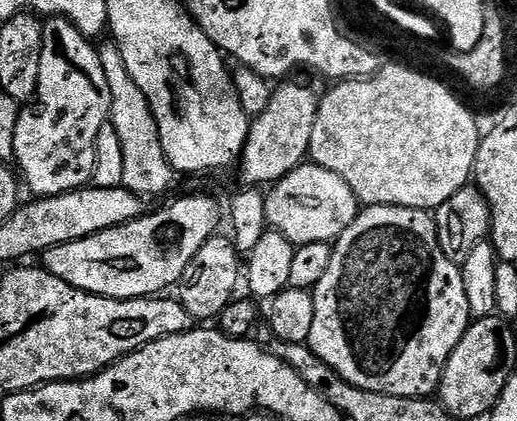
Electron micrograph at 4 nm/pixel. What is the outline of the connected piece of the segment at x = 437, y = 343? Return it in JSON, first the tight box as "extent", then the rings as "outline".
{"extent":[308,205,472,398],"outline":[[[371,205],[363,208],[358,218],[339,235],[332,245],[332,263],[328,263],[328,271],[324,271],[324,279],[314,290],[314,302],[316,303],[316,319],[312,319],[312,335],[308,342],[310,350],[328,367],[332,367],[344,380],[360,387],[364,391],[376,391],[384,395],[396,395],[397,397],[429,398],[437,394],[438,384],[442,378],[444,367],[456,351],[456,343],[464,339],[466,329],[470,326],[472,314],[470,314],[470,293],[466,290],[466,281],[462,278],[463,270],[444,251],[440,251],[438,242],[438,229],[434,226],[434,218],[427,210],[409,209],[399,205]]]}

